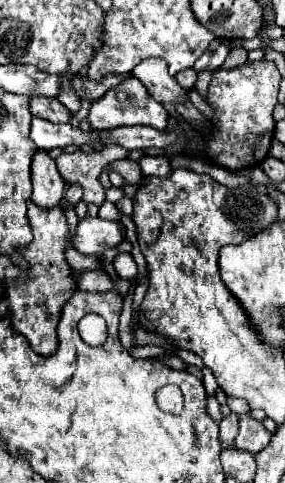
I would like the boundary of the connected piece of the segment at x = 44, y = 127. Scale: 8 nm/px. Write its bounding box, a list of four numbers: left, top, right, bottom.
[30,117,92,151]

